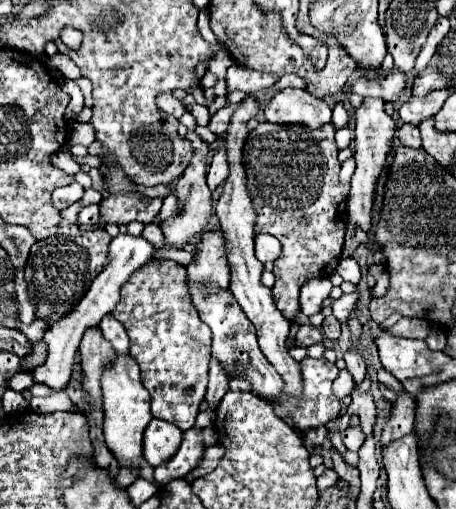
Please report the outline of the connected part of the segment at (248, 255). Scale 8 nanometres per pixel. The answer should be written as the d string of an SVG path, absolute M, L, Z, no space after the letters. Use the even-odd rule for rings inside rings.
M246 96L244 102L240 104L240 108L232 114L232 120L230 120L230 126L228 126L228 132L226 132L230 176L228 176L228 180L224 184L224 192L222 192L222 196L216 204L216 216L220 220L220 228L222 228L222 234L224 234L224 240L226 240L226 258L228 258L228 266L230 266L230 292L234 294L234 298L238 300L238 304L242 306L242 310L250 318L250 322L256 326L260 350L266 354L268 362L272 362L272 366L280 372L284 382L288 382L288 394L300 394L298 362L292 360L288 350L286 350L290 320L286 320L282 316L282 312L276 308L276 304L272 300L272 290L266 288L260 282L260 274L262 274L264 266L254 256L256 212L252 210L252 202L250 202L248 192L246 192L246 176L244 176L244 166L242 166L242 146L244 146L244 138L248 134L246 122L252 120L256 116L256 112L258 112L258 102L252 96Z

